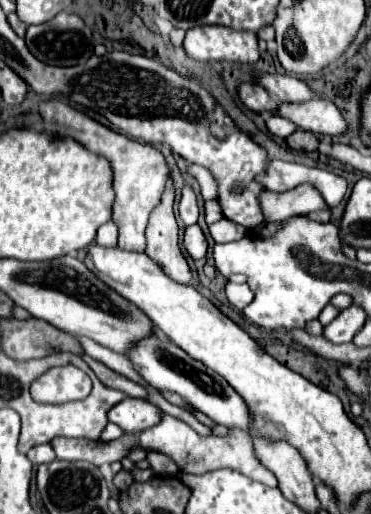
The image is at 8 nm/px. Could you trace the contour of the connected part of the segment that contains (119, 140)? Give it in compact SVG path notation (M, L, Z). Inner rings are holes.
M61 100L41 102L39 112L43 118L43 132L53 134L55 138L73 138L75 142L83 144L87 150L101 154L111 164L113 190L115 190L113 222L119 226L119 248L133 250L133 252L145 252L147 220L163 196L163 188L167 184L167 174L169 174L163 154L151 144L131 140L123 134L117 134L105 128L103 124L73 110Z

